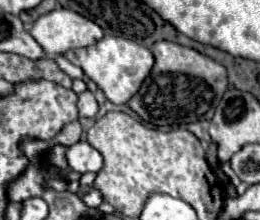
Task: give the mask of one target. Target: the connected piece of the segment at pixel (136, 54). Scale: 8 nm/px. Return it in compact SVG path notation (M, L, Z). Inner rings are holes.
M105 35L101 41L97 41L93 47L83 47L83 49L73 49L73 51L65 51L63 53L73 65L81 67L83 73L93 79L97 83L99 89L103 89L105 97L115 103L115 105L123 105L129 103L129 99L139 91L141 83L145 81L145 77L149 75L151 67L153 67L153 55L147 47L133 43L131 39L125 37L111 37Z

